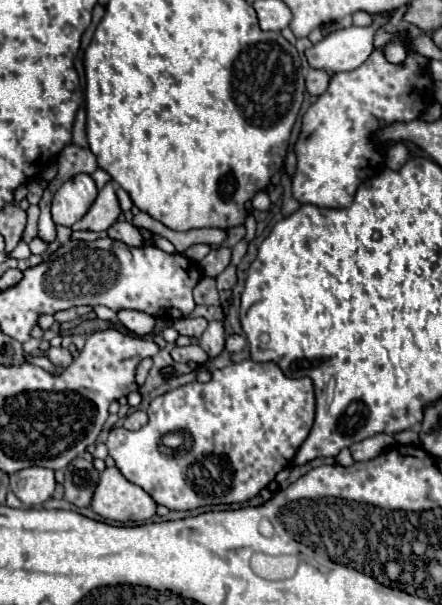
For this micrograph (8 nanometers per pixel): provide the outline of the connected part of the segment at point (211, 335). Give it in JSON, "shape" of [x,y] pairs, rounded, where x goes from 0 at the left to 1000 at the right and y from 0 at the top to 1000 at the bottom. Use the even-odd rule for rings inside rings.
{"shape":[[[480,531],[480,534],[471,534],[462,554],[452,557],[452,574],[484,593],[507,580],[507,564],[511,564],[511,557],[507,557],[502,534]]]}

